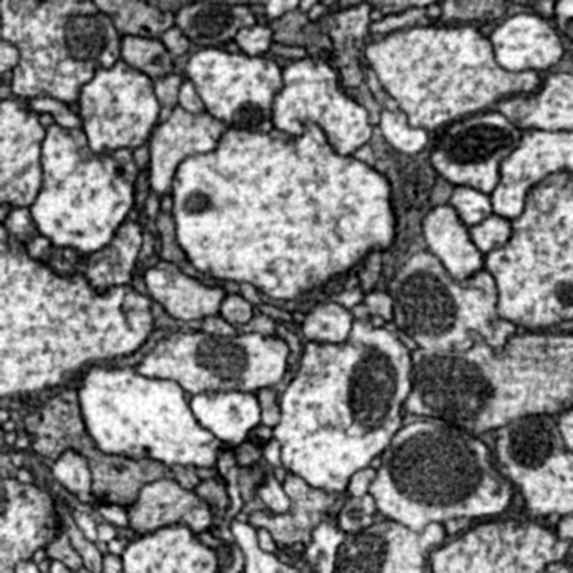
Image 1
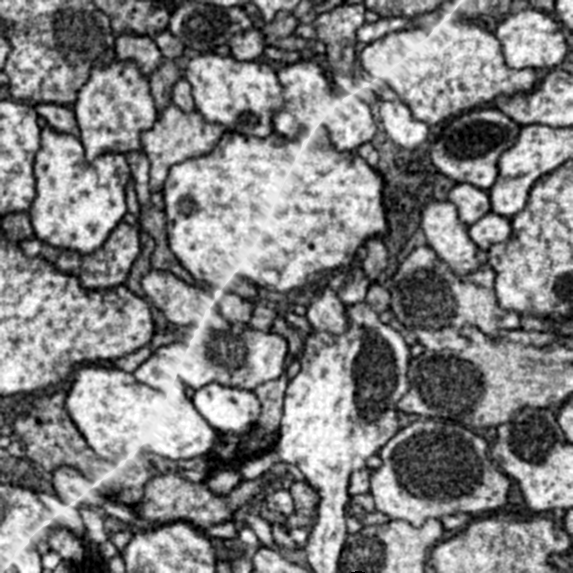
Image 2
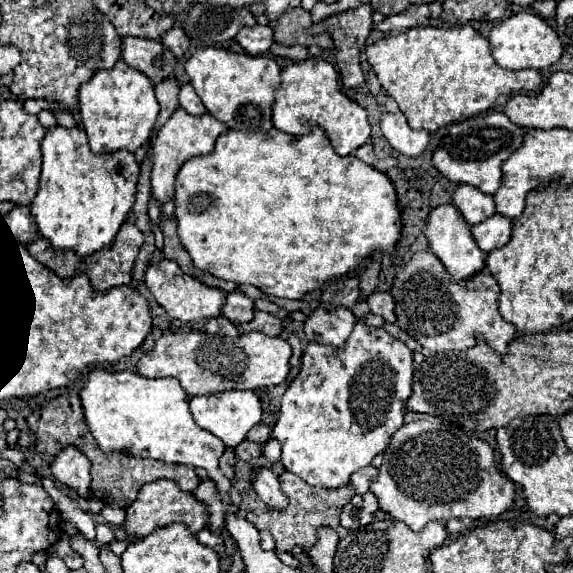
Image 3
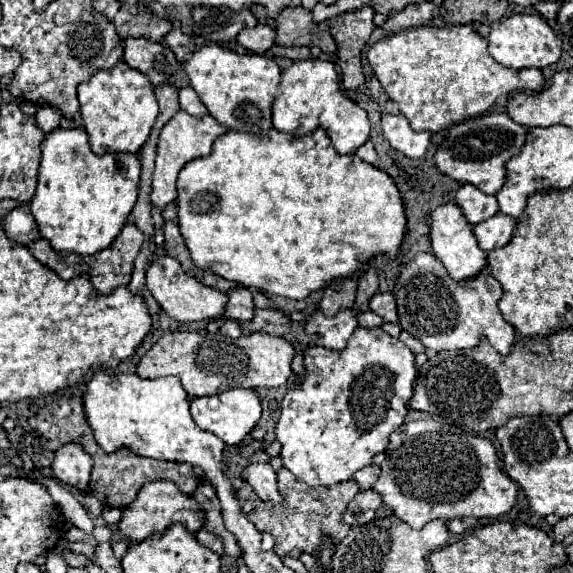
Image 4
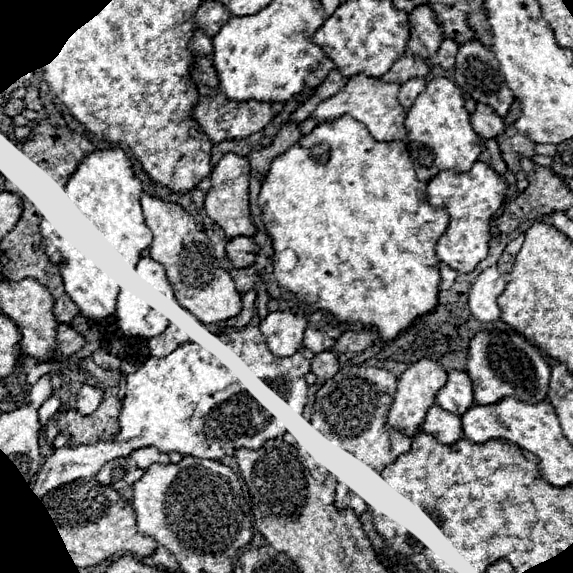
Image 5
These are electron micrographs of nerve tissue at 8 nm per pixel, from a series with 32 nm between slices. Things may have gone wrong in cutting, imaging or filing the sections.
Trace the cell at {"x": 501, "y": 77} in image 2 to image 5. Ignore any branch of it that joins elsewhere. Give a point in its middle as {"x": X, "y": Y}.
{"x": 553, "y": 296}

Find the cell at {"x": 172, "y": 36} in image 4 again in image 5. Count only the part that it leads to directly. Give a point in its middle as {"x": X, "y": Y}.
{"x": 446, "y": 56}

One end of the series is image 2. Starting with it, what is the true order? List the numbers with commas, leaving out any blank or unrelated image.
2, 5, 1, 3, 4

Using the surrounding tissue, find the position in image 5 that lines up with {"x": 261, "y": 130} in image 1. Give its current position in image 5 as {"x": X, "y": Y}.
{"x": 417, "y": 172}

